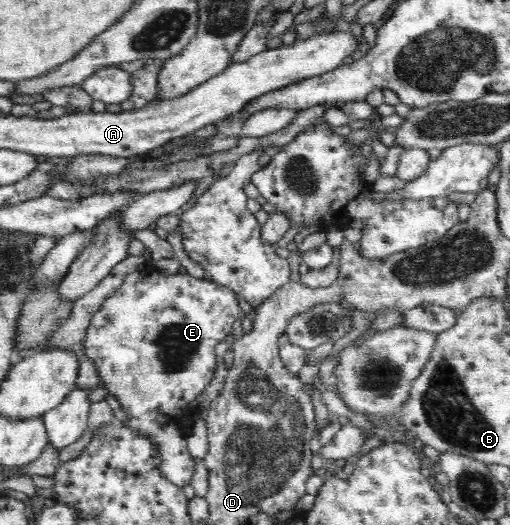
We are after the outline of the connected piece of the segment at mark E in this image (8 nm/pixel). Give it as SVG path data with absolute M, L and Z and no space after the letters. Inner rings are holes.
M146 265L124 275L120 287L100 305L86 329L84 351L100 376L101 387L114 395L130 417L122 421L122 425L152 442L157 473L178 487L190 484L195 470L195 460L187 448L185 436L190 423L180 421L190 409L188 403L212 381L216 367L216 345L232 333L232 323L241 316L237 294L229 287L210 278L194 278L188 273L162 275L162 271L154 265Z

